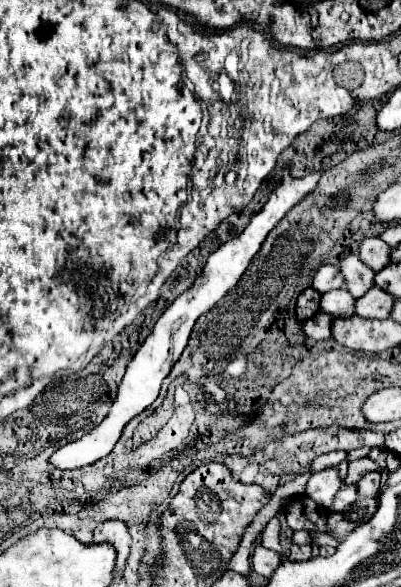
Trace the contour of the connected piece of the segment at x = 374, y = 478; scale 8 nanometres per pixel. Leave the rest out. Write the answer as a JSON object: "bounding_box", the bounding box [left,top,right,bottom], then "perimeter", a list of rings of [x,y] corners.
{"bounding_box":[357,470,381,498],"perimeter":[[[379,470],[365,474],[365,476],[357,482],[357,490],[359,490],[359,494],[363,494],[363,496],[377,498],[379,488],[381,488],[381,472],[379,472]]]}

